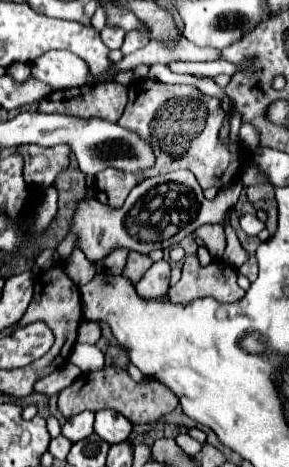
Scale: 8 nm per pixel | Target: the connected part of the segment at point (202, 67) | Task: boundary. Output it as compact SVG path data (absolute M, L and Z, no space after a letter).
M215 60L215 62L173 62L167 64L171 70L179 74L193 74L202 76L219 76L219 74L229 74L233 76L239 66L231 64L227 60Z

